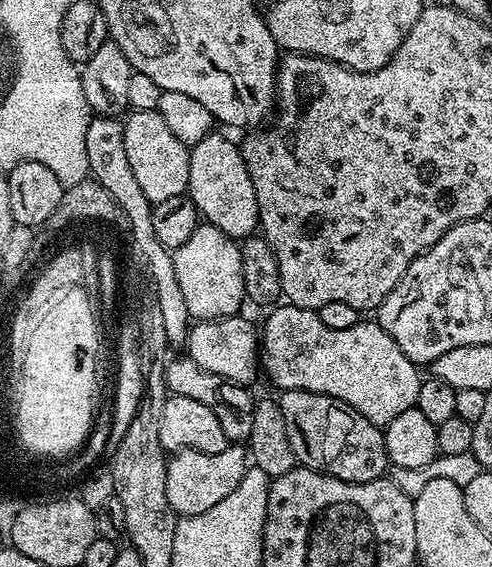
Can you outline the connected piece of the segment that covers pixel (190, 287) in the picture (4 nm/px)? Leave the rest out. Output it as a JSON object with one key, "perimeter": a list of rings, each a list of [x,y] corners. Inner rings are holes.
{"perimeter":[[[200,224],[178,250],[173,251],[174,271],[184,292],[184,304],[194,320],[225,320],[235,317],[244,306],[246,289],[242,275],[242,251],[235,239],[220,228]]]}

